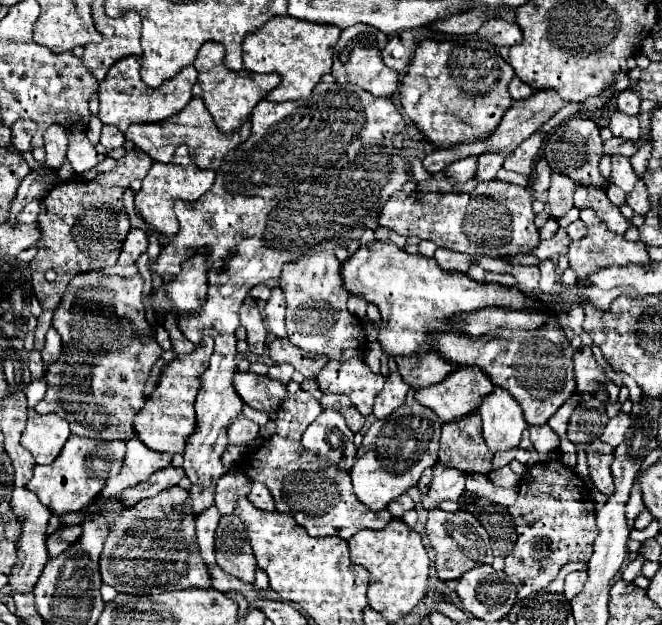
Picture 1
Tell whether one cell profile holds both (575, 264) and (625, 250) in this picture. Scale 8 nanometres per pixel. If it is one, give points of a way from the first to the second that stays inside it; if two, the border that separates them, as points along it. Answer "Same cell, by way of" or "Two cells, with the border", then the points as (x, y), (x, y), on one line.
Same cell, by way of (604, 255)

